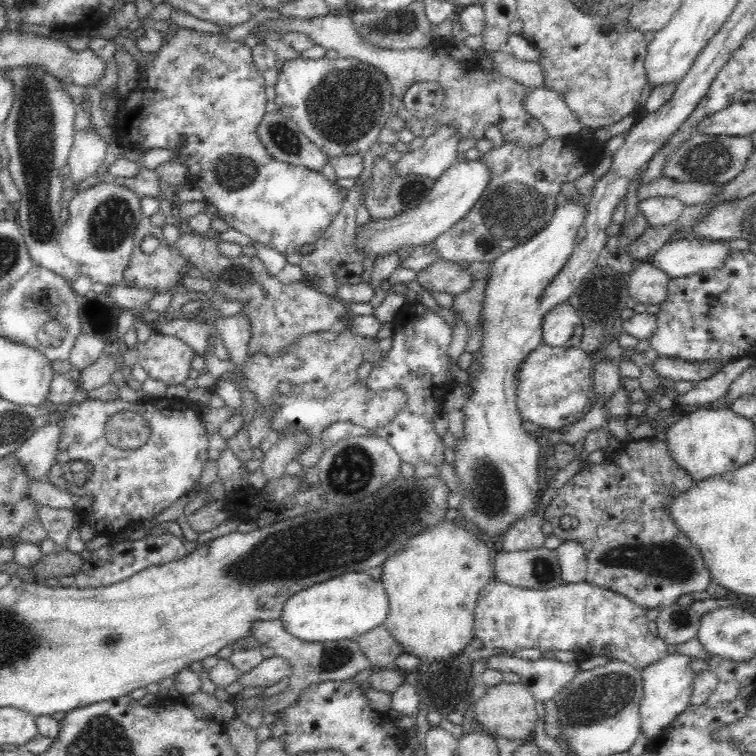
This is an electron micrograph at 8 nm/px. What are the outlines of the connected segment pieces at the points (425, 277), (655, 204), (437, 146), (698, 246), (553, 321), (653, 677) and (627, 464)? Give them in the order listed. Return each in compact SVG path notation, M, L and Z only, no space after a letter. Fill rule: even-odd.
M436 261L428 264L424 270L416 272L415 278L426 291L432 294L448 295L460 294L470 288L472 276L458 263Z
M654 196L638 202L636 215L644 215L649 228L664 228L680 220L685 208L685 205L676 198Z
M442 124L424 138L422 147L405 153L394 169L400 176L413 173L438 179L456 163L461 141L461 134L451 124Z
M692 238L664 244L649 261L675 279L722 268L732 251L721 241Z
M569 302L558 304L550 314L546 314L542 323L543 342L548 346L579 346L583 334L583 324L578 310Z
M669 653L665 658L641 669L644 679L644 696L640 702L641 729L650 740L662 736L666 728L690 706L692 684L698 676L691 668L691 661L692 657L684 654Z
M655 437L627 441L618 450L607 453L600 464L586 464L570 477L549 502L543 518L550 522L554 534L565 540L577 540L586 549L586 582L628 597L643 609L663 609L676 603L682 594L714 589L702 556L664 509L668 496L684 492L692 484L694 479L674 460L667 442L658 442ZM566 514L578 520L577 528L564 530L560 527L560 518Z

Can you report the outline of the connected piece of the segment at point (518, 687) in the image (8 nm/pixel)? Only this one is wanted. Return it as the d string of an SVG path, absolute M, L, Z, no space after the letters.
M500 682L492 687L486 688L486 693L474 704L474 716L482 726L484 730L482 732L488 735L500 735L510 740L520 740L520 738L526 738L536 733L536 723L538 716L536 713L536 698L532 695L532 692L528 691L528 687L521 683L508 683Z

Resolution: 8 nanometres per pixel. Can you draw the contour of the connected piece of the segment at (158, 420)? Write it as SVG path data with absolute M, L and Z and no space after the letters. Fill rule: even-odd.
M120 397L114 400L94 400L86 398L80 403L72 404L68 411L62 415L62 432L60 437L60 450L56 462L48 470L44 480L64 488L76 496L91 494L94 504L88 510L84 522L89 524L98 535L113 537L131 520L152 518L160 514L164 508L174 504L194 489L205 463L210 460L208 431L203 420L198 416L194 406L190 408L188 402L170 404L164 408L156 408L154 404L142 402L129 403ZM118 411L134 411L140 413L148 421L150 436L148 441L136 450L121 450L108 444L104 437L104 424ZM70 461L83 461L84 468L70 468Z

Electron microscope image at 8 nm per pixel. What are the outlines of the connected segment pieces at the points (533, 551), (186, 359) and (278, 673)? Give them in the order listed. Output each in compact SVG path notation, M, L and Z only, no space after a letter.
M542 546L502 551L494 560L495 579L532 590L550 589L562 584L559 554Z
M154 332L152 336L148 337L148 340L145 340L143 343L139 343L137 349L137 363L142 366L144 371L146 371L148 378L161 380L168 386L183 384L184 380L188 378L190 360L192 360L195 355L192 348L189 348L183 341L180 341L180 339Z
M280 656L263 659L263 662L246 676L239 676L244 687L270 687L292 676L292 665Z

